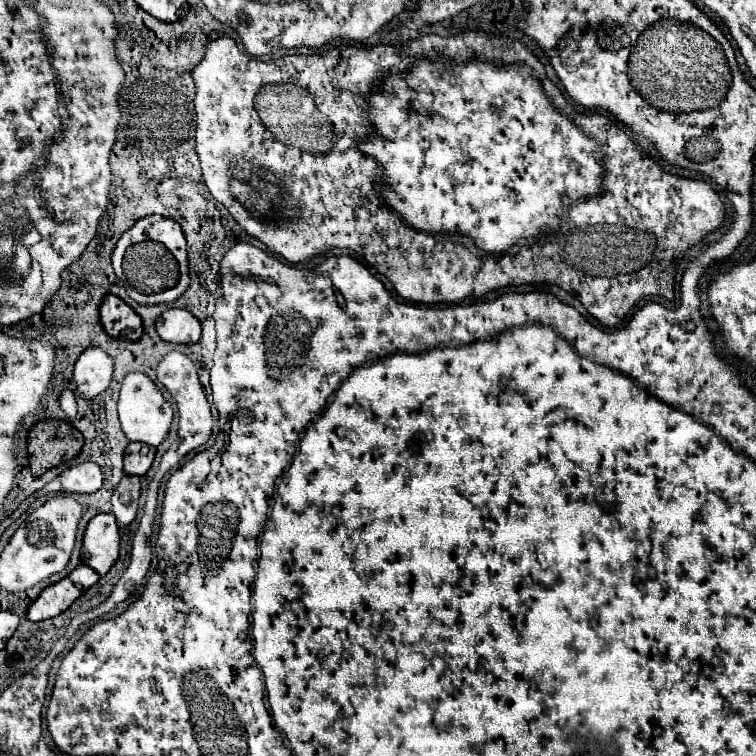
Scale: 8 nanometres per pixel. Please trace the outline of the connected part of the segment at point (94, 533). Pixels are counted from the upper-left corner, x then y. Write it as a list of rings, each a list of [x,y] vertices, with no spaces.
[[[96,514],[84,532],[82,562],[96,570],[100,576],[110,570],[118,558],[118,524],[112,514]]]

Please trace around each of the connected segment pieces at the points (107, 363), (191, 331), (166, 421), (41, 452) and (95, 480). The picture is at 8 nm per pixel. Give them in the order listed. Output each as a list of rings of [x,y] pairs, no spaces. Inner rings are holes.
[[[86,348],[74,366],[74,382],[78,386],[76,390],[90,400],[110,386],[112,372],[114,360],[104,350]]]
[[[170,308],[156,318],[156,332],[164,342],[172,344],[194,344],[200,340],[202,326],[188,310]]]
[[[132,372],[124,378],[122,390],[120,390],[120,400],[118,400],[118,414],[122,422],[122,430],[128,440],[132,442],[144,442],[150,446],[158,446],[172,424],[172,406],[170,402],[164,400],[160,388],[142,372]]]
[[[42,420],[28,432],[28,458],[32,476],[42,476],[48,468],[64,462],[64,458],[76,458],[84,446],[82,434],[66,420]]]
[[[82,462],[68,470],[64,470],[60,476],[56,476],[52,482],[48,482],[38,494],[54,494],[54,492],[68,492],[68,494],[92,494],[98,492],[102,486],[102,470],[94,462]]]

